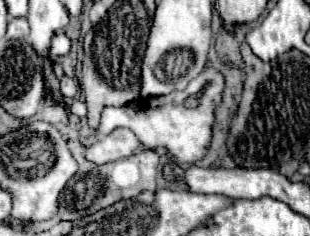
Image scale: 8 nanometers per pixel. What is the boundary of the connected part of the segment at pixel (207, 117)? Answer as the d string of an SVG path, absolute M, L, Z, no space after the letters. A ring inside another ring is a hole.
M206 65L204 72L196 76L186 86L184 92L170 92L166 96L156 96L156 98L140 98L122 108L104 108L98 132L110 134L114 128L120 128L120 126L130 128L146 148L154 150L162 146L176 158L176 164L194 164L204 158L206 148L210 144L212 124L214 124L214 104L222 92L224 80L225 77L221 72ZM194 94L200 94L200 104L196 108L186 108L184 100Z

